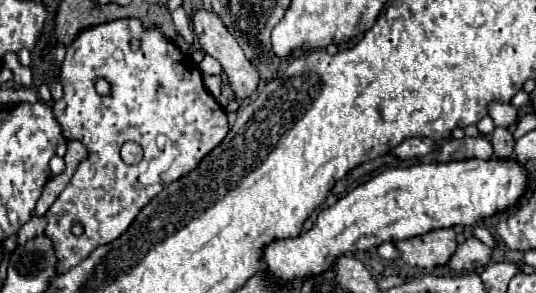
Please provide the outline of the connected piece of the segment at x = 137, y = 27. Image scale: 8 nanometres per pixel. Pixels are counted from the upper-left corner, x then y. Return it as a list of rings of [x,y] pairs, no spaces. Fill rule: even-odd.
[[[112,20],[100,26],[90,26],[80,30],[74,42],[66,48],[66,58],[60,66],[60,84],[64,88],[62,100],[54,102],[52,110],[64,128],[66,140],[80,140],[88,150],[88,160],[84,160],[76,174],[72,176],[66,190],[56,198],[56,202],[46,212],[46,234],[54,240],[58,256],[58,274],[64,274],[72,266],[78,266],[90,252],[98,246],[116,240],[132,224],[136,214],[170,182],[182,178],[198,166],[198,162],[216,148],[228,134],[228,120],[222,106],[202,84],[202,74],[192,58],[184,56],[158,28],[144,28],[140,20]],[[130,38],[140,38],[142,46],[138,52],[130,50]],[[104,78],[110,84],[110,94],[100,96],[96,92],[96,80]],[[134,140],[142,146],[144,158],[140,164],[128,166],[120,158],[120,146]],[[72,224],[80,224],[84,232],[80,236],[72,234]]]

